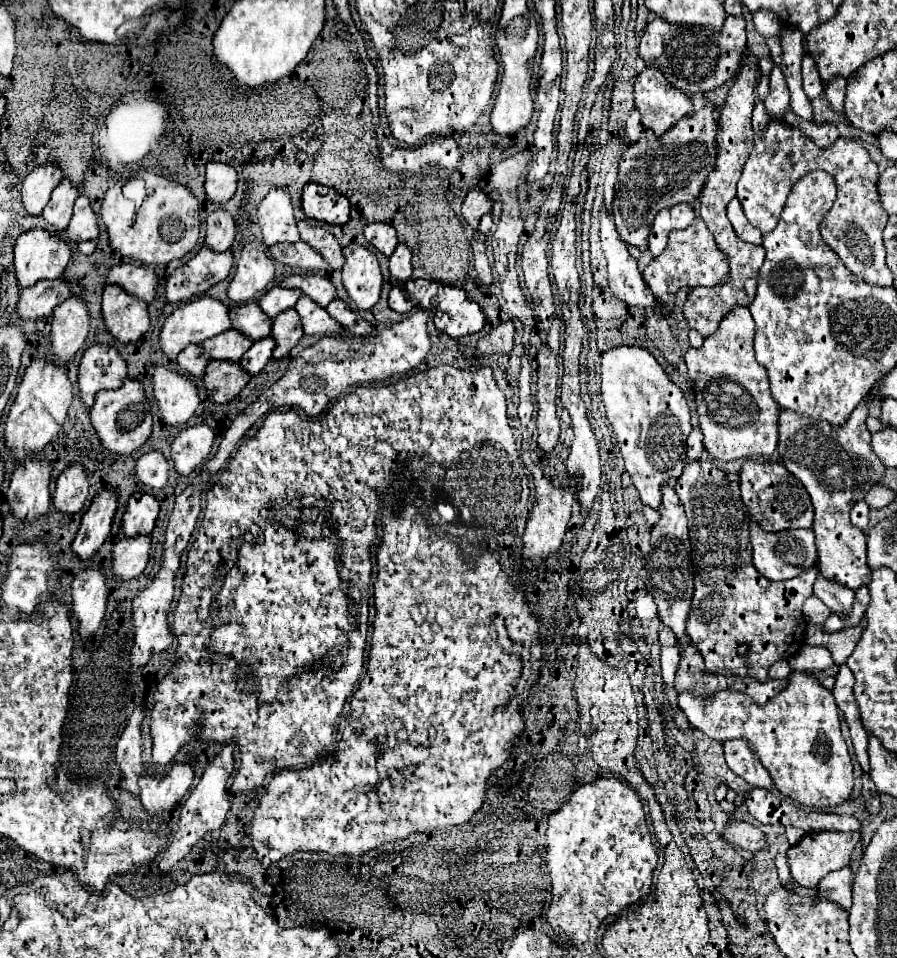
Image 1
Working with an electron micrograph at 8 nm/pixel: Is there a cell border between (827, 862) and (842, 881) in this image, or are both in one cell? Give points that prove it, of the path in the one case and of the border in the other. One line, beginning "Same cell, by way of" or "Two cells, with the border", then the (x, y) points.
Two cells, with the border (816, 887), (820, 883), (820, 880), (824, 878), (824, 876), (827, 876), (832, 872), (841, 870), (842, 868), (844, 868), (844, 866), (849, 865)

